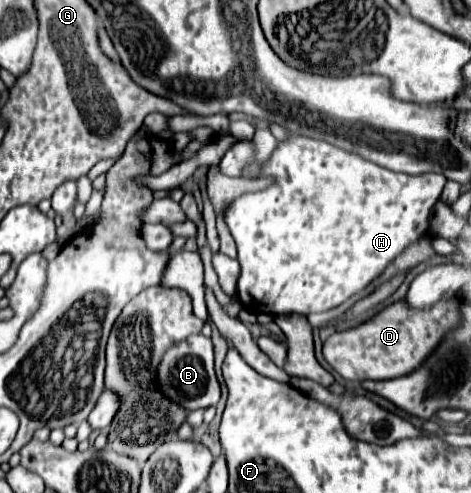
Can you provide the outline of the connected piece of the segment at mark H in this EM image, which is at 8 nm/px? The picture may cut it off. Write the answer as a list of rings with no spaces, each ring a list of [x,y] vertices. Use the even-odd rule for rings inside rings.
[[[287,133],[287,139],[279,141],[259,169],[257,177],[271,177],[273,183],[261,191],[233,199],[223,211],[241,263],[237,295],[241,305],[255,315],[321,313],[339,307],[349,297],[367,289],[409,245],[429,233],[433,205],[447,183],[439,173],[417,177],[395,173],[357,153],[295,133]]]

